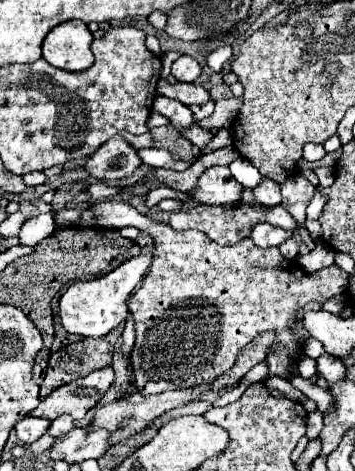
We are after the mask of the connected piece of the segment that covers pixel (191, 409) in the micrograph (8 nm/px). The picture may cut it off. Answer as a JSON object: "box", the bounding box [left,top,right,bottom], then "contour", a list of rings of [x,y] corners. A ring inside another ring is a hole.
{"box":[153,399,213,429],"contour":[[[199,399],[199,401],[191,401],[191,403],[187,403],[187,405],[179,405],[179,407],[167,411],[167,413],[163,413],[161,417],[157,417],[157,419],[153,421],[153,427],[159,429],[165,421],[171,421],[171,419],[183,417],[183,415],[205,415],[211,407],[213,407],[213,403],[201,401],[201,399]]]}

